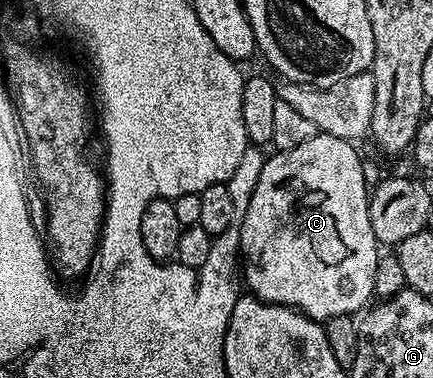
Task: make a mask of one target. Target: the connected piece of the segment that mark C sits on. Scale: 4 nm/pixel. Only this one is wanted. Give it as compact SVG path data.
M319 134L308 138L308 142L300 142L300 146L292 146L292 150L275 151L274 156L272 154L266 156L264 170L260 170L260 178L256 182L256 190L252 190L252 202L248 202L248 210L244 210L236 228L238 244L242 247L240 272L244 277L244 284L246 280L247 286L250 287L247 288L249 295L257 296L258 299L269 304L282 304L285 308L296 308L305 316L311 316L319 322L325 322L337 316L354 316L361 313L371 303L375 295L373 278L380 259L380 245L378 239L372 234L370 192L362 185L362 160L354 148L357 147L349 140L338 140L334 136Z

